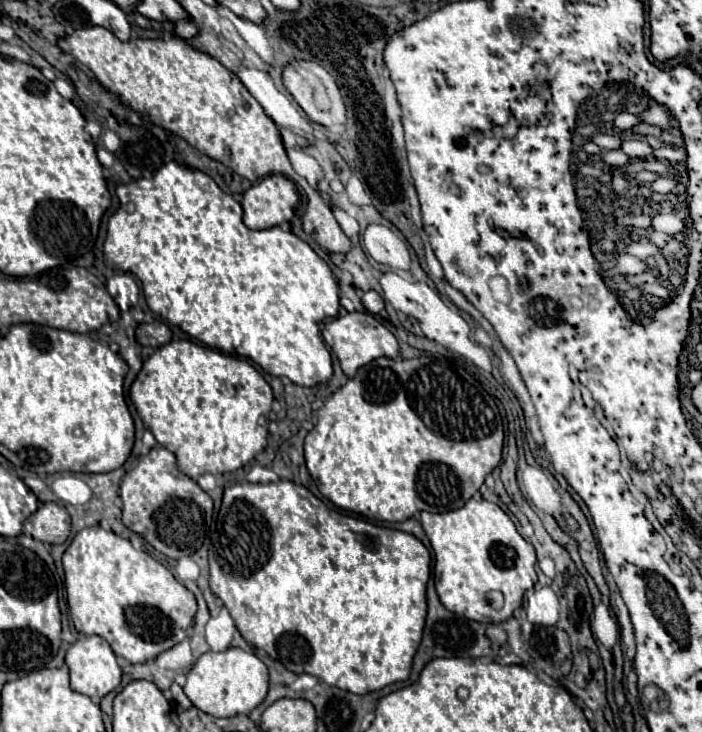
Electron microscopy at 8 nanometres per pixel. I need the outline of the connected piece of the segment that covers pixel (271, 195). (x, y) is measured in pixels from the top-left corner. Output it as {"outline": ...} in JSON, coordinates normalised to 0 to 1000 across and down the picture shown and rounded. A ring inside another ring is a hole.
{"outline":[[[382,239],[345,266],[348,307],[353,313],[382,313],[410,305],[425,277],[422,255],[405,239]]]}

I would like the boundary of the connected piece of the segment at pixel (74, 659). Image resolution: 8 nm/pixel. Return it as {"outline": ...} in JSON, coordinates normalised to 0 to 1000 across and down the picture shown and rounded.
{"outline":[[[117,867],[105,881],[100,881],[100,887],[94,889],[94,908],[100,914],[103,944],[125,949],[131,955],[145,955],[151,947],[162,944],[171,936],[174,917],[165,906],[165,895],[160,892],[157,881],[140,867],[128,867],[128,870]]]}

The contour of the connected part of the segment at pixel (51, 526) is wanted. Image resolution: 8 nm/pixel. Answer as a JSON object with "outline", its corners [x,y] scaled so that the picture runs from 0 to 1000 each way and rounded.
{"outline":[[[57,687],[54,698],[40,706],[43,731],[60,742],[91,742],[100,731],[100,704],[83,687]]]}

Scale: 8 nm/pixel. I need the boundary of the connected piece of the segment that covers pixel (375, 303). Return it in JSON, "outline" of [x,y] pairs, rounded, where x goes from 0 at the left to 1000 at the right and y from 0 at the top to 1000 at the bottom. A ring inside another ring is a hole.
{"outline":[[[524,398],[516,403],[516,417],[521,419],[524,428],[541,428],[547,422],[547,411],[536,398]]]}

